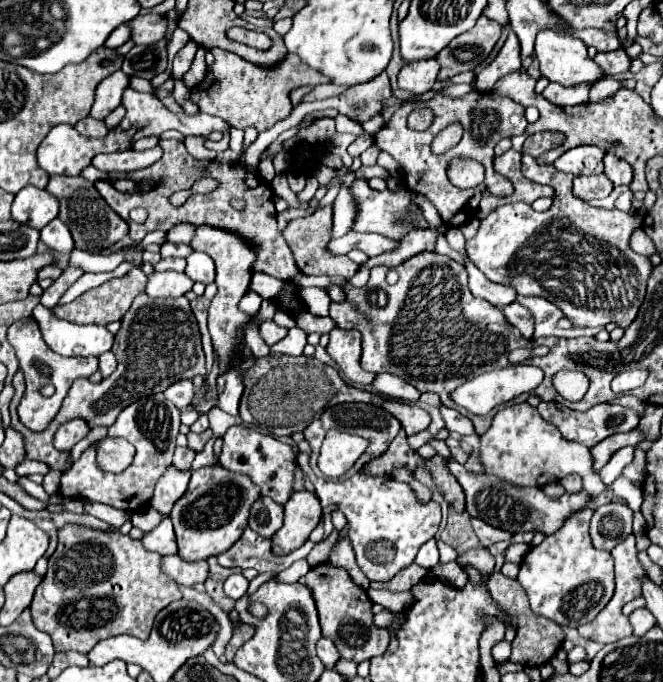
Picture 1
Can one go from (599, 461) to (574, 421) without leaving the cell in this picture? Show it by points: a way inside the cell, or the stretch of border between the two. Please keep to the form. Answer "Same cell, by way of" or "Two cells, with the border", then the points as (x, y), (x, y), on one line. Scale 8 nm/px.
Two cells, with the border (591, 449), (598, 442), (602, 442), (604, 438), (608, 438), (608, 436), (628, 433), (638, 427)

